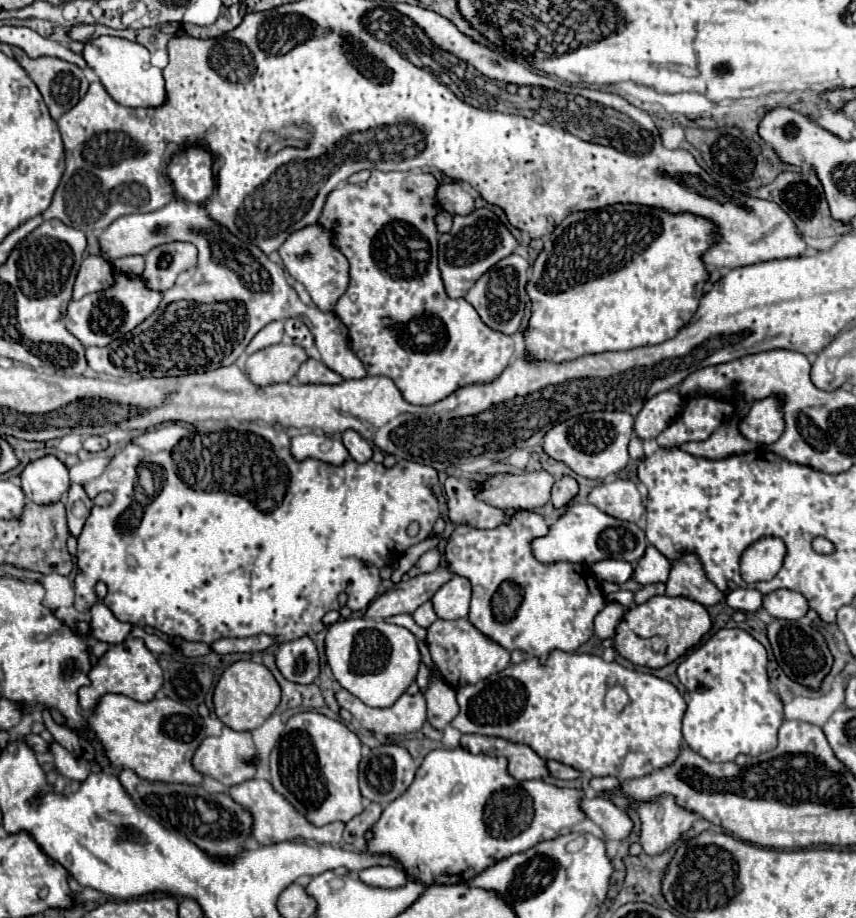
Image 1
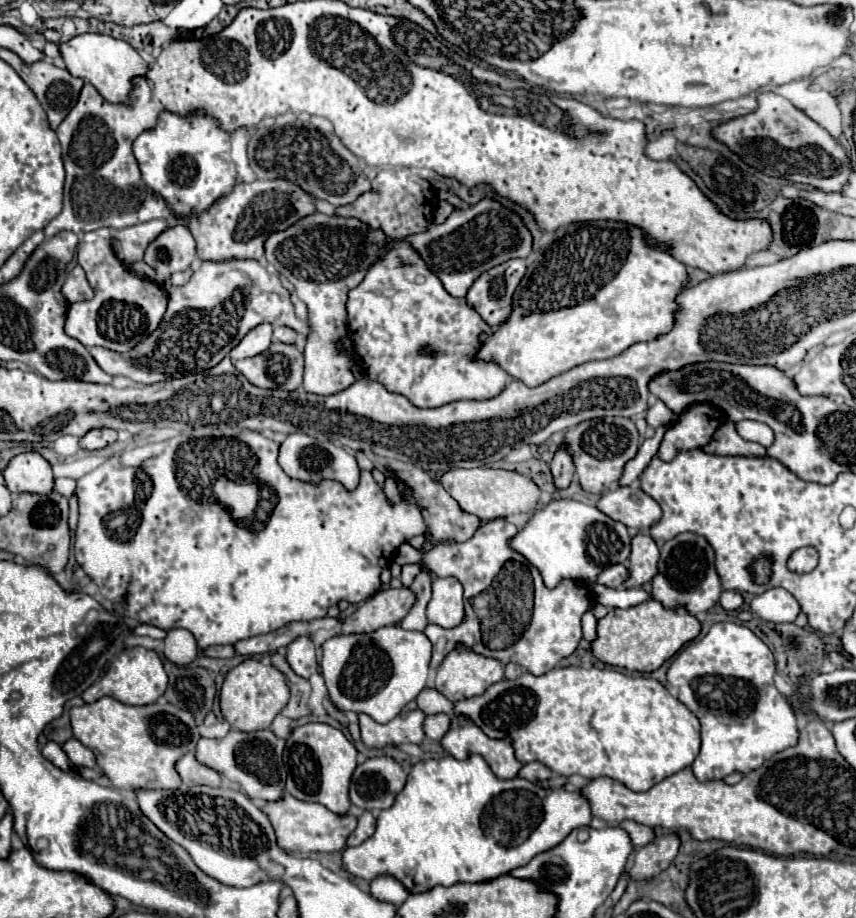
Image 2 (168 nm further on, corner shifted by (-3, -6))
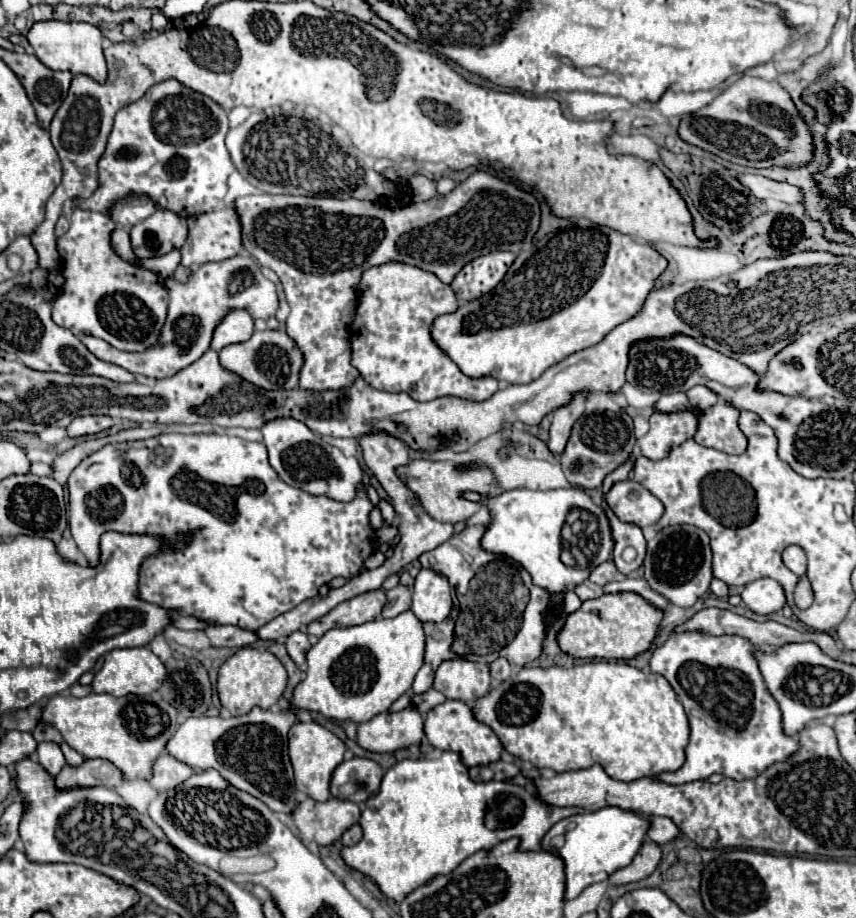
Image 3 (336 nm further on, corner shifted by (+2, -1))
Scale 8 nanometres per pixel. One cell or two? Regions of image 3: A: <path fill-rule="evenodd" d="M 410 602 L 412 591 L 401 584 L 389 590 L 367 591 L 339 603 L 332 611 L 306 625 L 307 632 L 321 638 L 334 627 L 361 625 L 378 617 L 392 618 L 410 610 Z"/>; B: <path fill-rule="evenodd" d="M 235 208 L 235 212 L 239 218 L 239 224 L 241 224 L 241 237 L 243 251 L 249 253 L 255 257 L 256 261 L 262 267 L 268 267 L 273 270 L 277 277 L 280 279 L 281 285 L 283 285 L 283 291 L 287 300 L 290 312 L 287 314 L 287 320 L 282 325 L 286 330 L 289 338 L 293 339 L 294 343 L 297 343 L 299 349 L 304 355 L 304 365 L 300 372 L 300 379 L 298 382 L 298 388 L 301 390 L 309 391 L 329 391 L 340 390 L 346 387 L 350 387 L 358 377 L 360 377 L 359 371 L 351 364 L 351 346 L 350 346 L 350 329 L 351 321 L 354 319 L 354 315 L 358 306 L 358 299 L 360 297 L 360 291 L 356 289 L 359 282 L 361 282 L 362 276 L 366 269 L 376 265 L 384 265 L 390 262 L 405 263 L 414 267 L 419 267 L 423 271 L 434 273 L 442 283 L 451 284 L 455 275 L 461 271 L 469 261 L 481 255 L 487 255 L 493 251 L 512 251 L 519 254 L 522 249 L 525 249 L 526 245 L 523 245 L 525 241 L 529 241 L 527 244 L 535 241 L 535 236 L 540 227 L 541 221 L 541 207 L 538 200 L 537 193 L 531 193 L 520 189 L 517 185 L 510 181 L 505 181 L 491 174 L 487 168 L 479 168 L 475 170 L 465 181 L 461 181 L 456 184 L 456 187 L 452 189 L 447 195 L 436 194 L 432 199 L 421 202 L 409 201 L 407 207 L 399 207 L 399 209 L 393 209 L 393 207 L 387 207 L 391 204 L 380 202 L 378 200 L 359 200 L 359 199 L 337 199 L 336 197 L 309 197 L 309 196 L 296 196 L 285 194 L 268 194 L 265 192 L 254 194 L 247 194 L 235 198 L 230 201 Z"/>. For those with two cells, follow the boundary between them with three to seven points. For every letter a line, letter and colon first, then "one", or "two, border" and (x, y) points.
A: two, border (386, 590), (386, 600), (380, 611), (380, 616)
B: one

